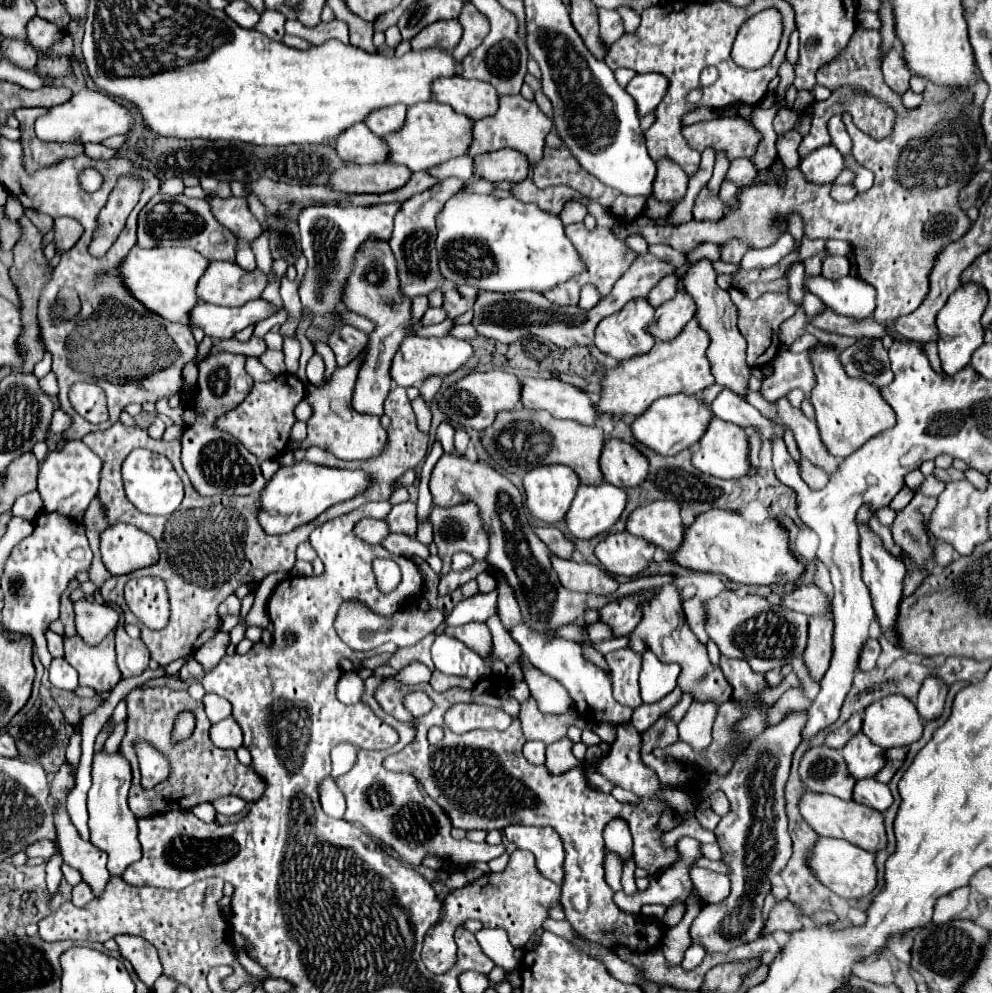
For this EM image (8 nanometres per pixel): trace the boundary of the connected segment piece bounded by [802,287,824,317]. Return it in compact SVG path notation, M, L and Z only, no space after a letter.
M804 287L804 299L802 299L802 307L804 307L806 315L808 315L808 317L812 317L812 315L820 313L822 305L824 305L824 303L822 303L822 301L820 301L816 295L812 295L812 291L808 291L808 289Z

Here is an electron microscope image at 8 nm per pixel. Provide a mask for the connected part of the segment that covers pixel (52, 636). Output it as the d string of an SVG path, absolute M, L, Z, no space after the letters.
M46 631L46 639L48 639L48 651L52 653L52 657L64 657L64 639L62 635L54 633L54 631Z

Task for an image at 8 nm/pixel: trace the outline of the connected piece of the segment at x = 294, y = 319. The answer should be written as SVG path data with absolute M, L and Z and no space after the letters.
M284 276L280 285L280 296L283 301L283 306L288 311L288 321L281 326L279 333L284 336L294 337L296 328L302 319L302 305L298 295L298 282L290 282Z

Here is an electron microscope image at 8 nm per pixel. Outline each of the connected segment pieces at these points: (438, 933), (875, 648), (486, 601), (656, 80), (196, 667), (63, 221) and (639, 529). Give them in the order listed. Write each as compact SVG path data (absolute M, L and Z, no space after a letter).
M516 849L510 855L510 861L504 871L500 873L486 873L480 877L480 881L468 883L462 889L450 891L442 903L442 917L436 925L432 925L424 937L422 947L422 961L434 975L448 973L456 959L450 957L450 951L456 951L454 933L458 927L462 927L468 919L478 919L484 927L502 927L508 931L510 943L518 949L522 949L528 939L534 935L536 929L542 927L542 923L548 917L548 907L556 905L560 897L560 885L544 879L534 865L532 853Z
M870 627L870 639L864 643L864 649L860 653L860 669L862 671L872 671L876 667L876 659L880 655L880 629Z
M496 591L492 593L478 593L470 599L460 601L454 611L448 615L446 625L466 625L470 621L488 621L496 615Z
M646 73L646 75L636 75L628 85L626 93L636 101L638 115L644 117L656 109L656 105L662 101L666 95L668 83L662 79L658 73Z
M191 659L190 663L181 668L179 676L183 680L198 679L202 676L202 666L195 659Z
M68 217L56 219L54 221L54 247L56 247L56 253L68 251L82 233L84 233L84 229L80 227L80 223L74 223L74 219L68 219Z
M652 501L648 505L640 505L628 515L626 531L664 551L674 551L684 537L680 505L672 501Z

